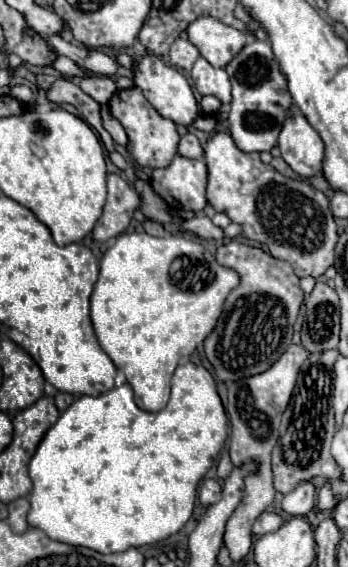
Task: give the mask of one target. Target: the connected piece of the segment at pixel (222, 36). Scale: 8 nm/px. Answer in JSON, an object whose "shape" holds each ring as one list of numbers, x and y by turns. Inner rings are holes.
{"shape":[[201,16,187,28,189,40,199,48,201,56,215,68,225,68,233,56,247,44,247,36,217,18]]}

